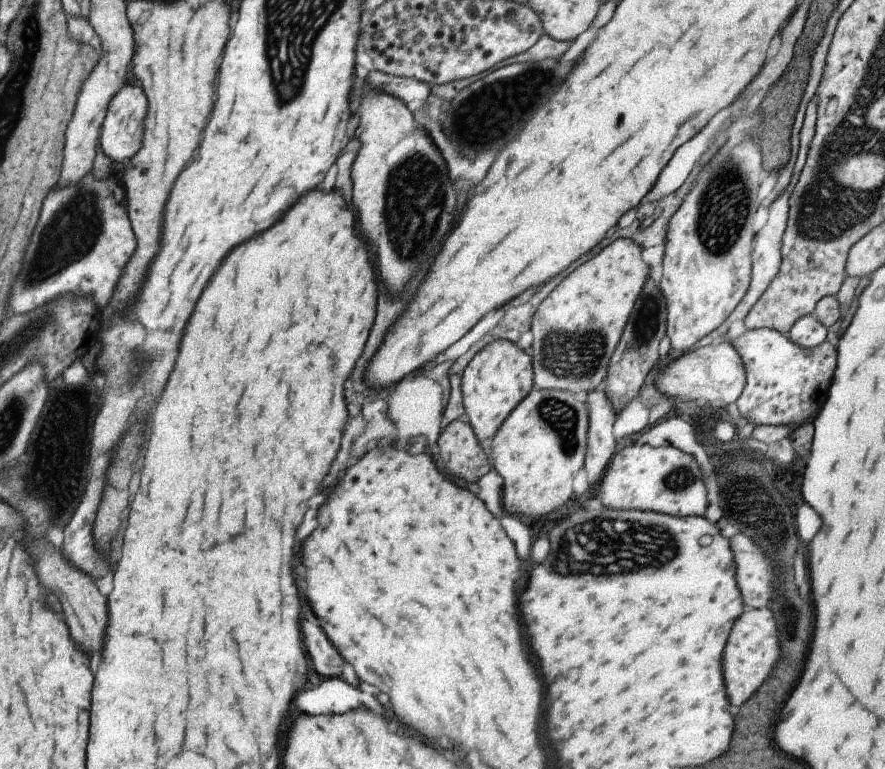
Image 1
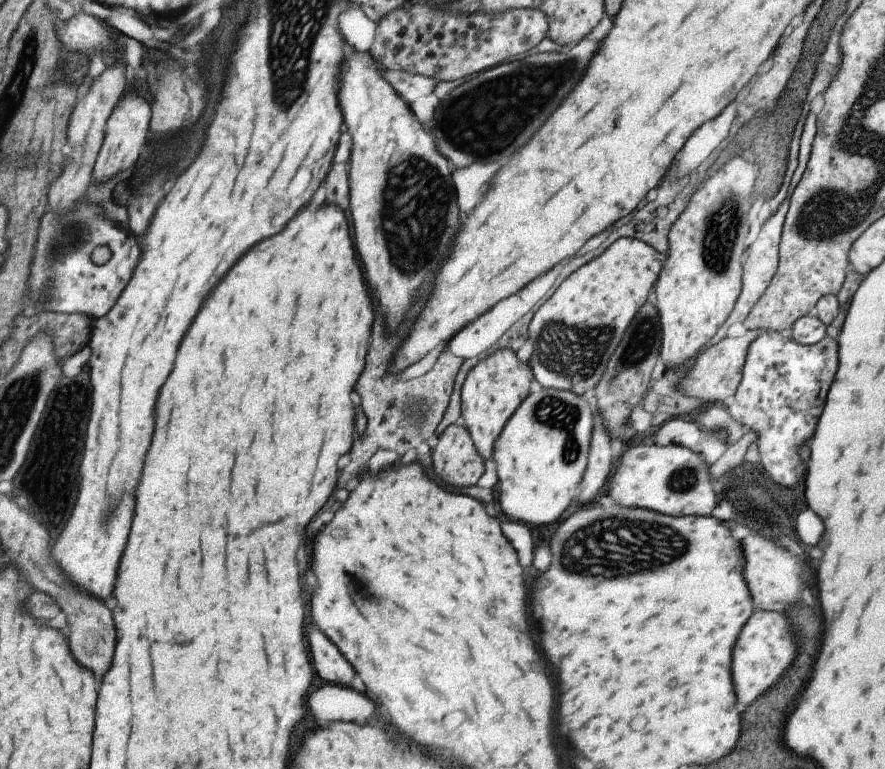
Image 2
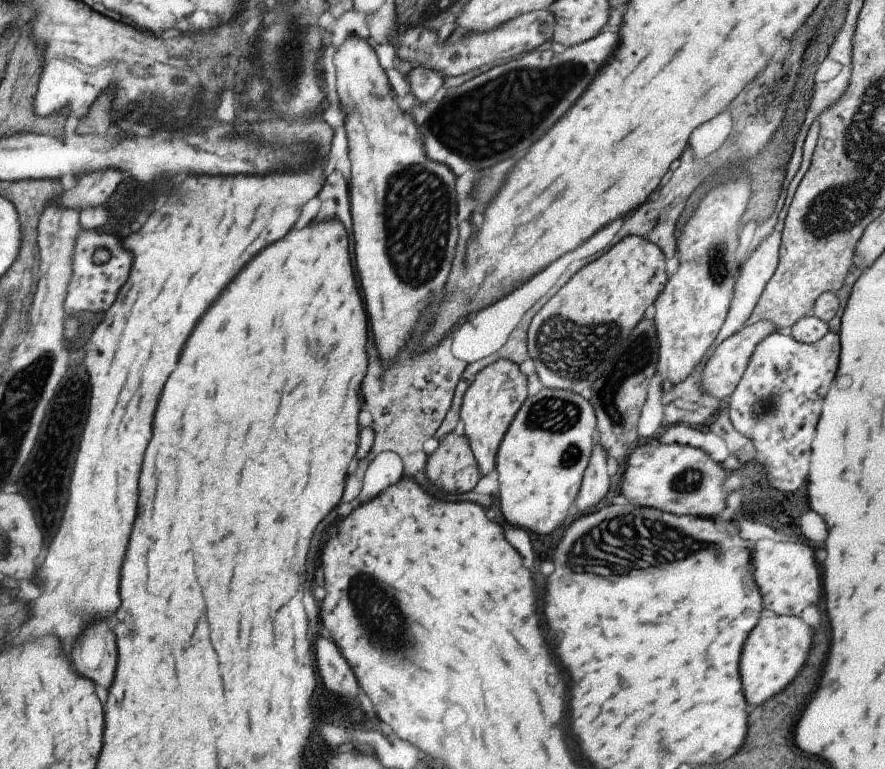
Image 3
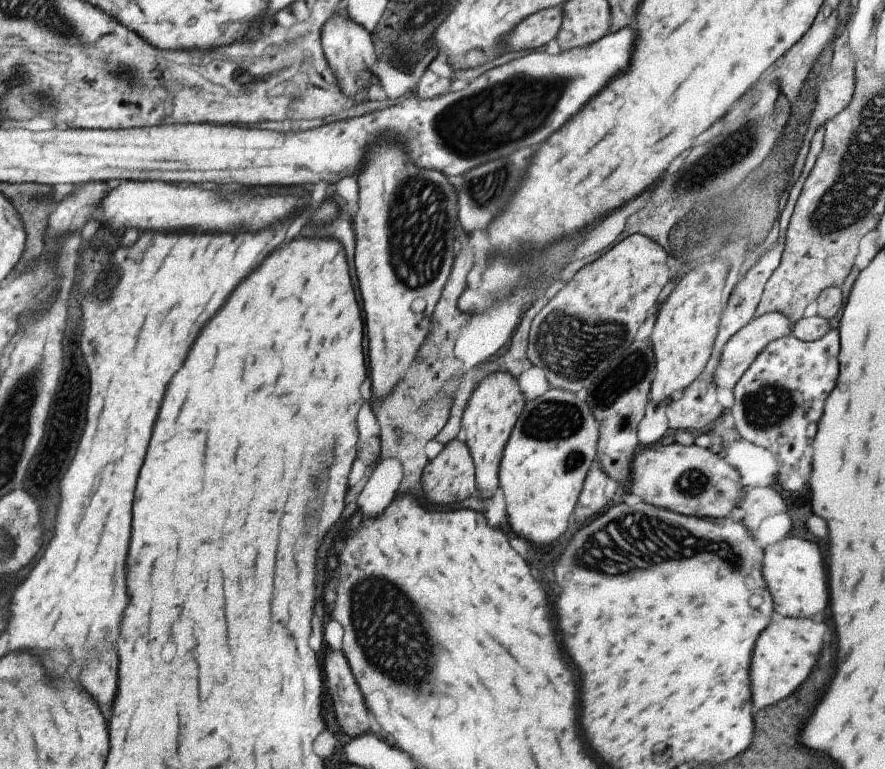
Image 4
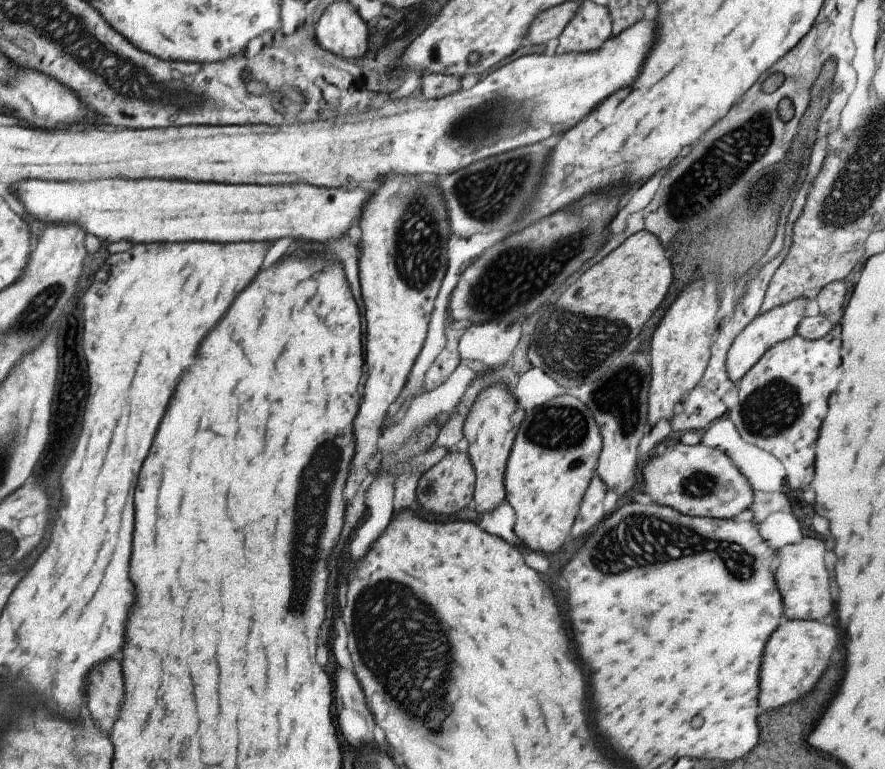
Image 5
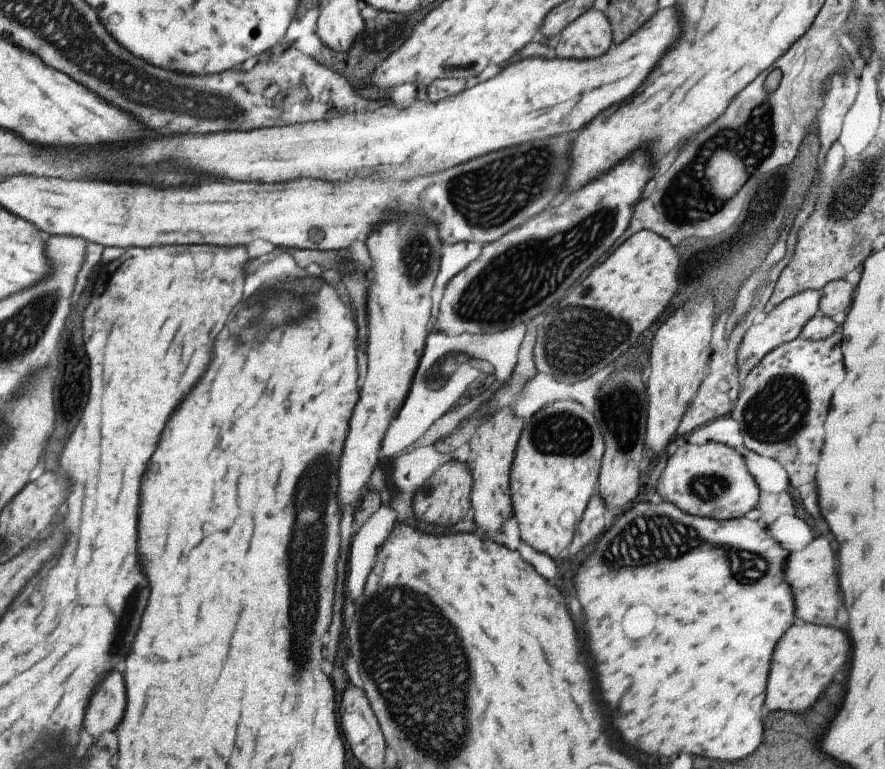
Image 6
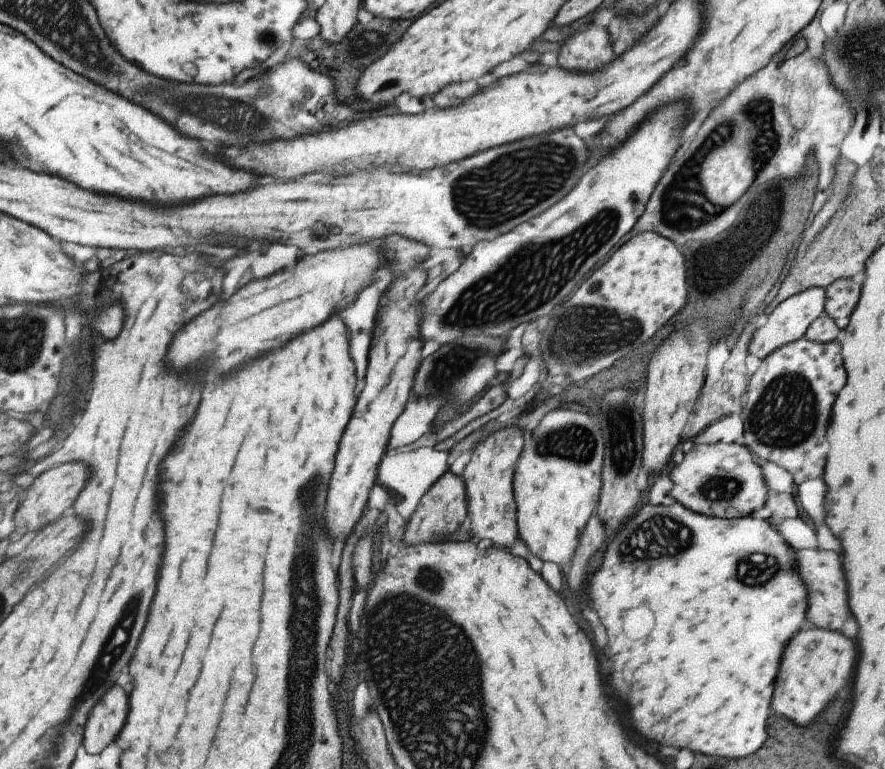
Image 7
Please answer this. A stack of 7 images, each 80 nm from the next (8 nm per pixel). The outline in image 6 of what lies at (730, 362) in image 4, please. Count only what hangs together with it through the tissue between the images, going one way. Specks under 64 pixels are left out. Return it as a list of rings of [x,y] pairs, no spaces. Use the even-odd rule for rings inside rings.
[[[807,289],[787,297],[766,313],[763,321],[752,324],[741,337],[736,348],[736,367],[738,371],[751,370],[770,350],[783,343],[788,343],[798,336],[803,323],[818,312],[818,291]]]

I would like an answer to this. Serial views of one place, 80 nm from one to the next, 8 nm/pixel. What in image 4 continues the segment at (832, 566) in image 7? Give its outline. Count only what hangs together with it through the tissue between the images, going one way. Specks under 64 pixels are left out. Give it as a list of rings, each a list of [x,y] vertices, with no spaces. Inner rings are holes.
[[[787,536],[776,543],[765,545],[762,550],[760,573],[766,582],[767,592],[774,604],[773,612],[781,617],[811,619],[827,606],[827,584],[819,548],[803,538]]]

